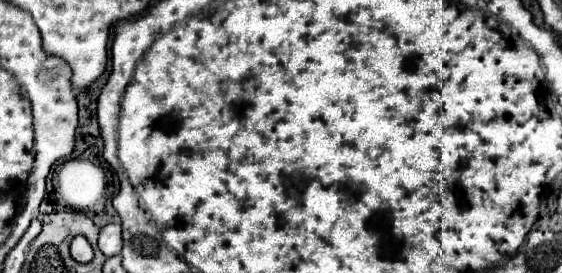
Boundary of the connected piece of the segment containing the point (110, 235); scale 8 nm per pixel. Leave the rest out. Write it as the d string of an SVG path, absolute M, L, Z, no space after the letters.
M118 222L106 224L106 226L100 230L98 248L104 252L104 256L120 254L120 248L122 248L122 232L120 232L120 224L118 224Z

